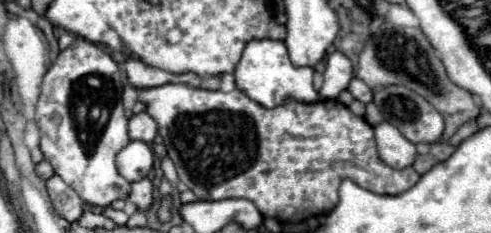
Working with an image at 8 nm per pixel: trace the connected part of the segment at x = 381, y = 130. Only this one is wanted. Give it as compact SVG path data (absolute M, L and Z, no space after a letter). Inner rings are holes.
M383 121L373 129L375 129L379 157L383 163L387 163L393 169L405 169L413 165L417 157L415 145L407 137L403 137L397 127L391 127L391 123Z

